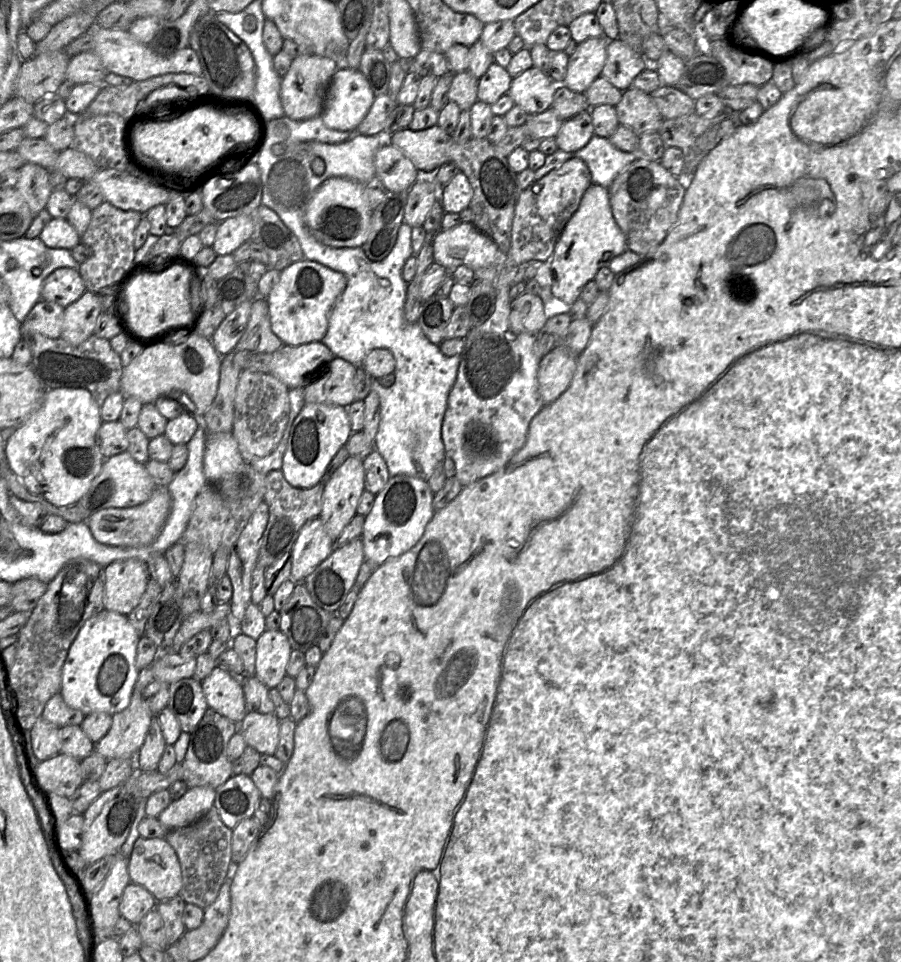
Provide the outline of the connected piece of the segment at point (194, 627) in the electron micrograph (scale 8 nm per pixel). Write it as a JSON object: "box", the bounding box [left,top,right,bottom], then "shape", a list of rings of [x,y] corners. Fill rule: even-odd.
{"box":[169,604,231,652],"shape":[[[220,604],[211,613],[205,613],[202,610],[197,611],[182,622],[178,632],[176,633],[169,652],[179,652],[182,646],[198,632],[211,629],[223,620],[226,620],[231,612],[230,604]]]}

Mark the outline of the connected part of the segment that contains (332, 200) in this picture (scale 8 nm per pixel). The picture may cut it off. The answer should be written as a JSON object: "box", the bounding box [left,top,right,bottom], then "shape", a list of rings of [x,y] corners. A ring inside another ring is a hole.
{"box":[304,177,372,248],"shape":[[[332,177],[318,187],[306,205],[304,225],[316,240],[325,245],[336,248],[362,247],[369,234],[372,211],[364,184]]]}

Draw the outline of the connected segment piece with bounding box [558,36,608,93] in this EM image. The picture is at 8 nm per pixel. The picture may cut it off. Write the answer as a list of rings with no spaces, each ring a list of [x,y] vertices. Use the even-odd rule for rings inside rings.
[[[604,36],[578,43],[574,53],[569,56],[566,77],[558,85],[584,93],[601,76],[607,59],[607,44],[608,40]]]

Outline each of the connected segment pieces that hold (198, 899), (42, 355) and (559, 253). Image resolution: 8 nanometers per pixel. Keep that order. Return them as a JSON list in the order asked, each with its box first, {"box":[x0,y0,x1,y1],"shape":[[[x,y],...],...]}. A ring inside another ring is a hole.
[{"box":[166,806,233,910],"shape":[[[213,806],[196,822],[175,830],[168,830],[166,840],[175,850],[182,873],[182,888],[179,895],[186,903],[192,903],[203,910],[217,898],[227,878],[233,878],[232,830],[227,827]]]},{"box":[22,327,123,406],"shape":[[[22,327],[22,339],[29,345],[32,352],[30,366],[45,390],[54,388],[83,388],[88,390],[96,403],[102,406],[105,399],[112,393],[120,390],[120,379],[123,373],[123,366],[119,354],[111,347],[110,341],[104,338],[91,335],[79,345],[72,345],[63,338],[48,338],[35,331],[29,331]]]},{"box":[550,184,627,305],"shape":[[[591,184],[560,234],[550,259],[553,296],[572,305],[580,298],[583,287],[594,280],[598,270],[608,267],[613,258],[626,250],[627,238],[613,216],[608,188]]]}]

